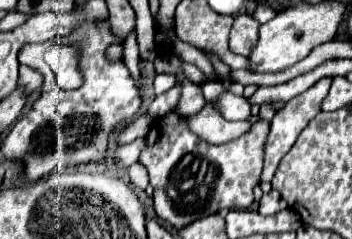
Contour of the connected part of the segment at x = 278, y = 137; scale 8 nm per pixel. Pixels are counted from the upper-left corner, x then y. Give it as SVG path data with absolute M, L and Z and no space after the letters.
M322 78L316 86L312 86L310 90L306 90L304 94L292 98L290 102L286 102L286 106L282 110L276 112L276 116L272 118L270 122L270 134L268 134L268 142L266 142L266 152L264 152L264 170L262 170L262 176L260 176L260 184L262 182L270 182L280 160L284 158L284 154L294 146L296 138L300 136L300 132L308 126L308 122L320 112L320 104L322 100L326 98L328 90L330 90L330 78Z

